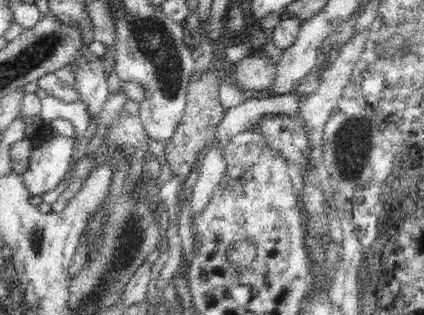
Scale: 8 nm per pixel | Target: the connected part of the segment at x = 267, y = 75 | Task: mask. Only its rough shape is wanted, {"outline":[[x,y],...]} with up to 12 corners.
{"outline":[[248,55],[236,63],[244,90],[271,86],[276,66],[266,56]]}

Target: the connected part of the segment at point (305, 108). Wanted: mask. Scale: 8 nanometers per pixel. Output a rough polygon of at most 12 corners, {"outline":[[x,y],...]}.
{"outline":[[370,25],[343,44],[297,119],[316,153],[365,47]]}

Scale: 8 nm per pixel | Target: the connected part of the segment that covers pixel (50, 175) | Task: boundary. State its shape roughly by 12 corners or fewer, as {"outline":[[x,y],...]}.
{"outline":[[47,127],[21,175],[31,197],[54,190],[69,171],[75,140]]}

